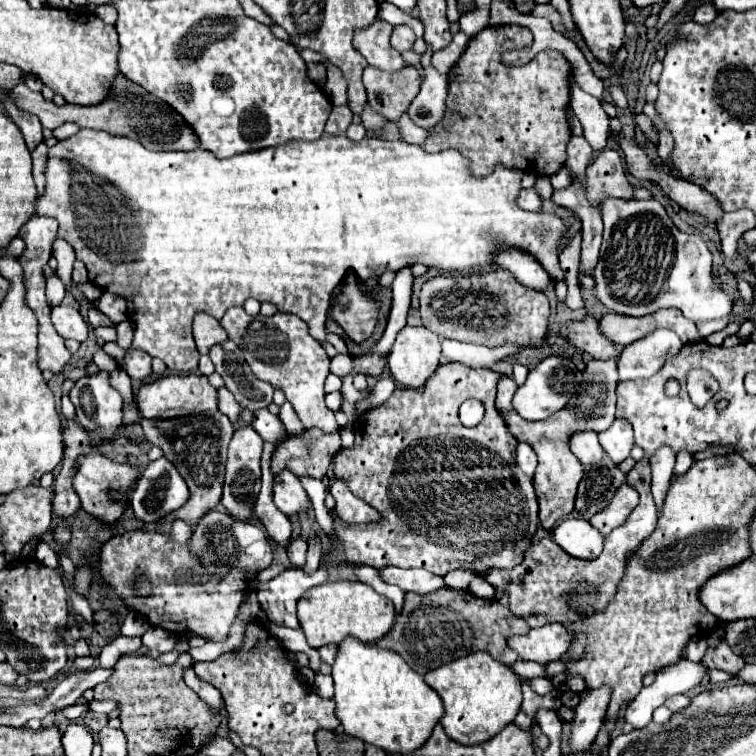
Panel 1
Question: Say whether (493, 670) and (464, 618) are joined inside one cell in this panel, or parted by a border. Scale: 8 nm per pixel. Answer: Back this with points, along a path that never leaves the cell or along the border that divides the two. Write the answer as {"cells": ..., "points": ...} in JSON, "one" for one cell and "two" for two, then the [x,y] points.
{"cells":"two","points":[[431,670],[435,670],[440,666],[444,666],[444,664],[449,664],[458,658],[463,658],[477,651],[487,652],[494,660],[513,667]]}

